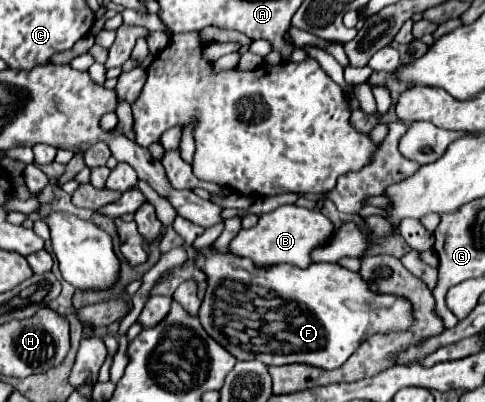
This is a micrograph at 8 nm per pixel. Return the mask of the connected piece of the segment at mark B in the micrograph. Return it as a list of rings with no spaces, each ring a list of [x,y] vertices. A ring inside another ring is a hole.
[[[283,205],[271,213],[261,215],[255,227],[241,229],[239,235],[231,241],[229,251],[241,257],[247,257],[261,267],[289,263],[305,269],[313,263],[311,253],[319,247],[325,247],[333,237],[333,231],[335,231],[333,223],[325,215],[321,215],[321,211],[305,209],[297,205]]]

